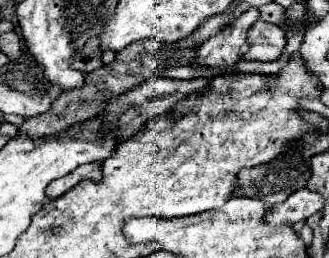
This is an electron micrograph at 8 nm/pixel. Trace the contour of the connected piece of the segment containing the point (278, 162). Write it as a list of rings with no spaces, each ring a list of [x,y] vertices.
[[[291,146],[285,154],[277,156],[275,160],[261,164],[261,166],[253,166],[253,168],[243,168],[237,174],[237,186],[233,188],[233,196],[235,198],[257,198],[263,202],[263,206],[275,206],[279,202],[283,202],[287,196],[291,196],[293,192],[297,192],[299,188],[305,188],[305,184],[311,178],[311,164],[307,158],[303,158],[301,148],[299,146]]]

